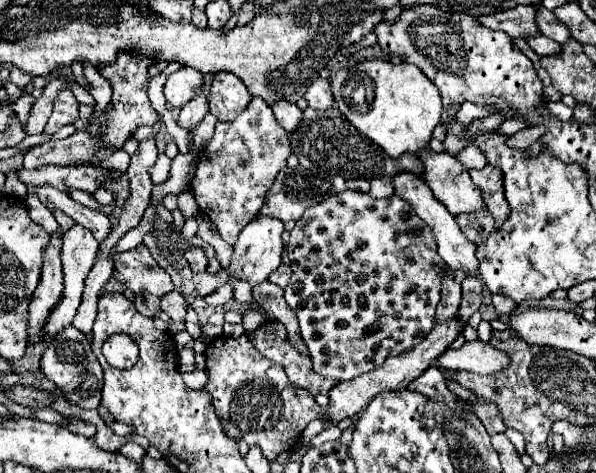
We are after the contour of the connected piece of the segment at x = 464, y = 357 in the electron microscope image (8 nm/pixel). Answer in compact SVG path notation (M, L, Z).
M466 341L460 349L446 349L436 359L436 365L450 371L466 369L466 371L490 375L504 369L508 365L508 357L498 349L492 349L488 343Z

